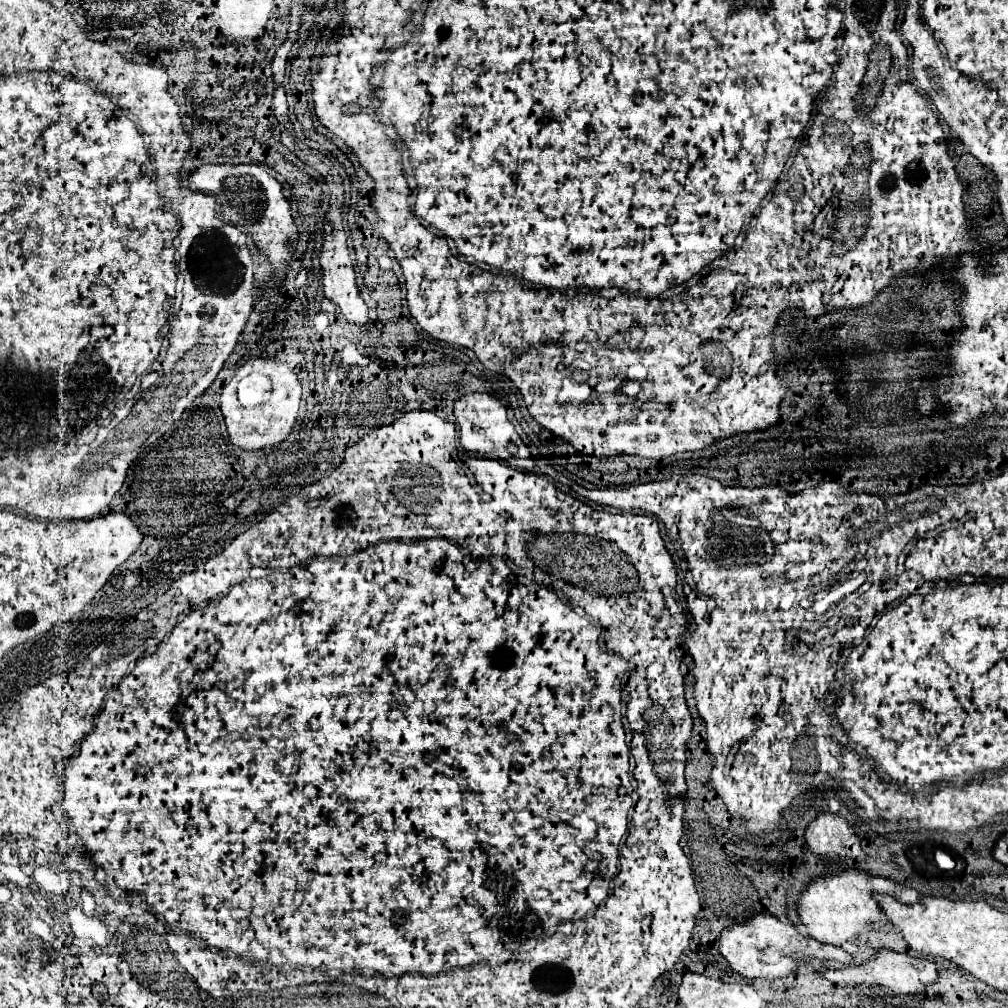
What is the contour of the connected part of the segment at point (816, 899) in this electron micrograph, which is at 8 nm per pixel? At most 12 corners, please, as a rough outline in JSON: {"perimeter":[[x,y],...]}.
{"perimeter":[[862,871],[814,879],[798,901],[820,943],[842,947],[888,923],[874,893],[920,895]]}

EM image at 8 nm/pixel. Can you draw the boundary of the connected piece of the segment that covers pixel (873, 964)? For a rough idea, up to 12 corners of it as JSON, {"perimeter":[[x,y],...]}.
{"perimeter":[[880,951],[860,965],[860,983],[898,995],[938,981],[936,963]]}

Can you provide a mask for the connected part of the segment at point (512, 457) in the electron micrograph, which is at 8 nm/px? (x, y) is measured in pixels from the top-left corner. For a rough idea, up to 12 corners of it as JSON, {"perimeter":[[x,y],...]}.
{"perimeter":[[488,393],[454,403],[460,443],[516,465],[522,439]]}

